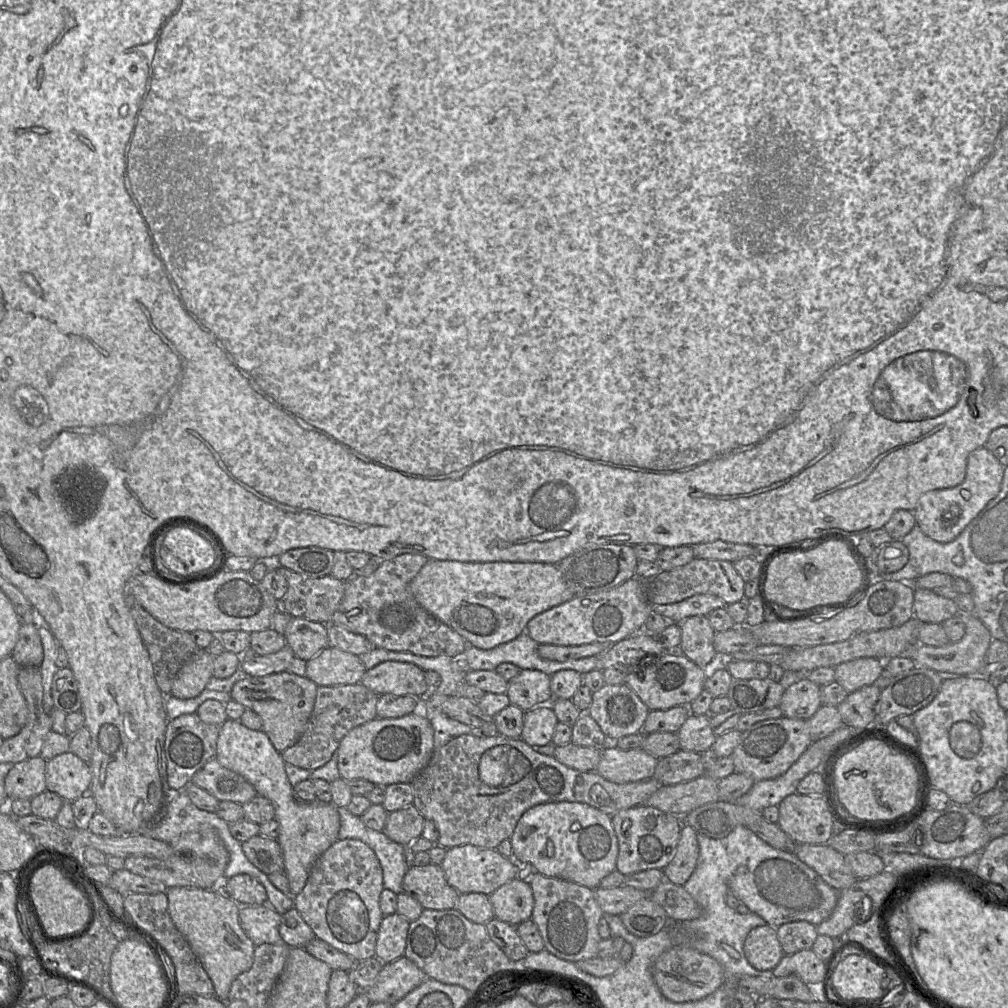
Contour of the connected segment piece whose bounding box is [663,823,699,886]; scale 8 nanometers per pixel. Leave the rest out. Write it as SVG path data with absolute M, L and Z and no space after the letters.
M684 823L676 852L663 870L665 880L683 886L694 872L699 857L698 833Z

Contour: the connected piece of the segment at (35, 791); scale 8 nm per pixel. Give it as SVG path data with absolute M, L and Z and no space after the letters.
M40 756L15 763L4 782L8 799L31 799L47 790L46 763L47 760Z

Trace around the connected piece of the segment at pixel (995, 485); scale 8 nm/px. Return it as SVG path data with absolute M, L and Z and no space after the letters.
M986 447L972 451L967 459L966 476L961 484L951 488L931 490L921 495L916 508L912 511L916 525L924 534L937 542L953 541L998 495L1003 474L1004 466Z

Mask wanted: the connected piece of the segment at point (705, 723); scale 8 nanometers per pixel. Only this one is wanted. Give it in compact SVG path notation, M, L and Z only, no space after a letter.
M709 714L688 716L677 733L682 750L701 753L713 748L717 739Z

